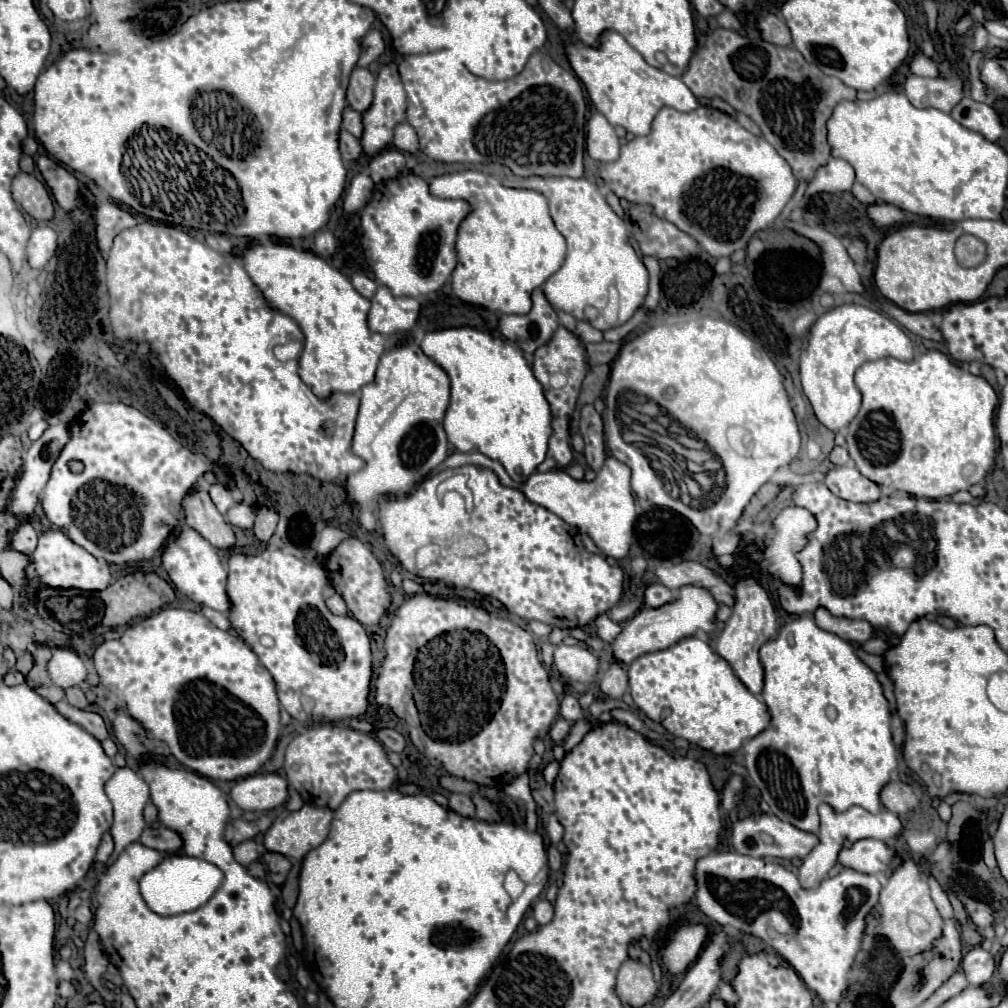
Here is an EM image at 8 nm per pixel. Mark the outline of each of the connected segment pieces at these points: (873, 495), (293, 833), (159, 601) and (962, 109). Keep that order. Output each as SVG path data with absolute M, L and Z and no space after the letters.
M854 466L832 468L826 474L826 486L838 498L850 502L876 502L880 498L880 488L862 476Z
M304 804L300 810L282 810L264 836L264 848L302 860L328 836L332 810Z
M136 572L136 574L126 574L122 578L118 578L116 582L108 584L108 588L96 592L98 598L104 602L104 618L102 618L102 626L104 628L116 628L116 626L126 626L132 618L144 618L150 616L152 612L158 612L158 608L168 606L174 600L174 590L172 586L160 578L158 574L144 574L144 572Z
M962 98L954 108L952 108L952 118L960 122L968 130L976 130L978 134L984 134L990 142L998 140L1002 136L1002 124L998 114L988 106L974 102L972 98Z

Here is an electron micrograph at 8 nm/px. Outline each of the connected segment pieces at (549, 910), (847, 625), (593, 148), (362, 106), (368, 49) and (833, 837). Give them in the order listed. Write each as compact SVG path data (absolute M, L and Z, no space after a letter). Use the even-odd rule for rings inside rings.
M540 898L540 900L534 904L532 914L534 914L536 922L538 922L540 926L544 926L544 924L548 924L548 922L552 920L552 916L554 916L554 908L552 908L552 904L550 904L546 898Z
M816 608L812 616L814 616L814 622L820 628L824 628L824 630L828 630L828 632L832 632L832 634L848 640L848 642L856 642L856 644L860 642L862 644L868 638L872 638L872 626L868 622L864 622L864 620L836 618L824 608Z
M594 114L586 126L586 150L598 162L618 160L620 140L602 114Z
M354 68L350 74L350 86L346 90L346 102L358 110L364 112L372 104L374 96L374 74L368 68Z
M368 30L368 34L362 38L362 54L358 58L356 66L368 66L384 52L384 40L378 30Z
M822 804L820 806L820 832L818 832L818 838L820 838L820 844L802 860L802 866L798 870L798 878L800 878L800 884L810 890L810 888L816 888L820 884L820 880L826 878L828 870L836 864L836 858L838 858L838 852L844 844L844 840L850 840L850 842L856 842L856 840L862 840L862 838L878 838L878 840L890 840L894 836L900 834L902 830L902 822L896 814L892 814L890 810L880 810L878 814L870 814L868 810L860 808L860 806L852 806L850 810L838 814L834 812L828 804Z

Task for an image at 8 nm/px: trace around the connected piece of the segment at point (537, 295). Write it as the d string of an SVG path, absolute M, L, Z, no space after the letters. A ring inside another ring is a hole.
M536 288L532 290L532 310L524 316L502 314L498 318L498 328L508 342L532 354L536 348L550 340L550 336L558 328L558 318L554 308L544 298L542 290Z

